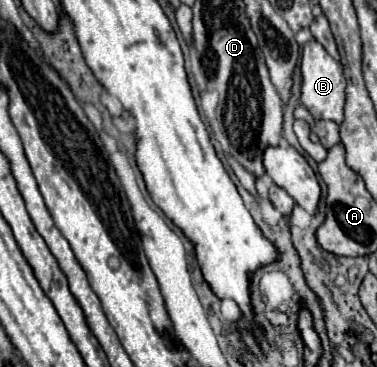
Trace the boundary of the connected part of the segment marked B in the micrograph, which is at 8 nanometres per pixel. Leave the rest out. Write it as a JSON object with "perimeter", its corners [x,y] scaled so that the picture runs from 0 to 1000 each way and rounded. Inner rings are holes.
{"perimeter":[[[833,104],[806,120],[801,136],[801,267],[796,278],[822,300],[822,311],[838,327],[886,327],[907,332],[912,327],[912,272],[918,272],[918,213],[907,196],[907,174],[891,169],[849,114]]]}

